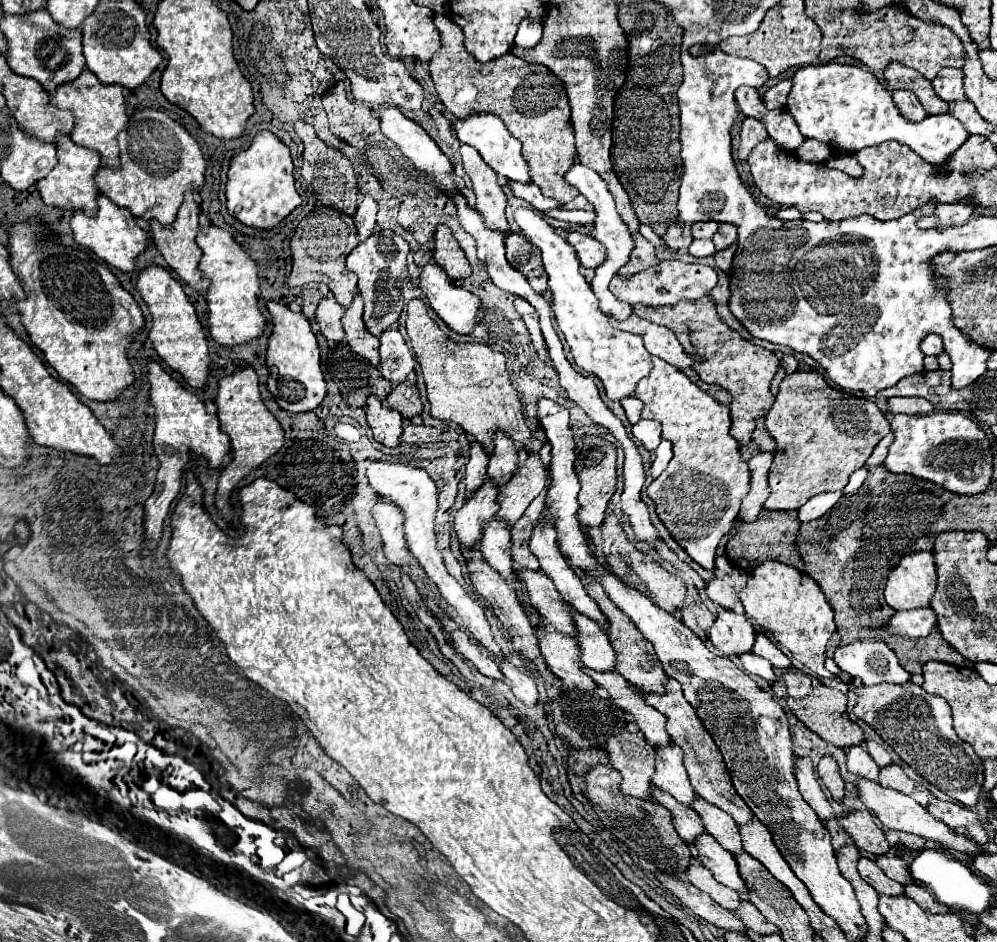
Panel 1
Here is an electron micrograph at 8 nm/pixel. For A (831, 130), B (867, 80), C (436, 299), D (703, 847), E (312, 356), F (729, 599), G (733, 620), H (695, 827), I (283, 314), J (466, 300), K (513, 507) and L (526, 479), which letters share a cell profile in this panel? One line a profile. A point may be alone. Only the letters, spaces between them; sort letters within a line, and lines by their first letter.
A B
C J
D
E I
F
G
H
K L

